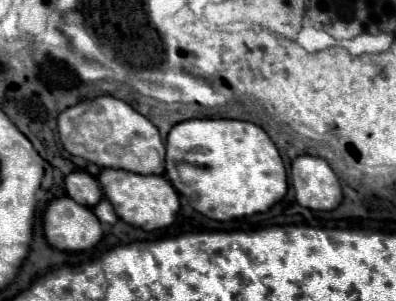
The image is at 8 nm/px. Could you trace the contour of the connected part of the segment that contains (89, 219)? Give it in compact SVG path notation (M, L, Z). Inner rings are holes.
M59 197L45 211L45 237L61 251L87 251L101 241L103 229L93 211L71 197Z

